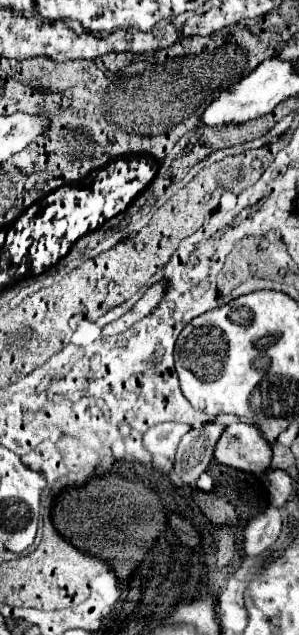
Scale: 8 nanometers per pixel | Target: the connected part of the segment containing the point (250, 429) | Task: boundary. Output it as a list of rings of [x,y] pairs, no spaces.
[[[240,421],[236,427],[232,427],[232,431],[224,431],[220,435],[216,449],[214,449],[214,459],[222,465],[232,467],[232,469],[240,469],[240,471],[246,471],[246,473],[260,475],[272,463],[272,445],[262,437],[258,427],[254,427],[252,423]]]

